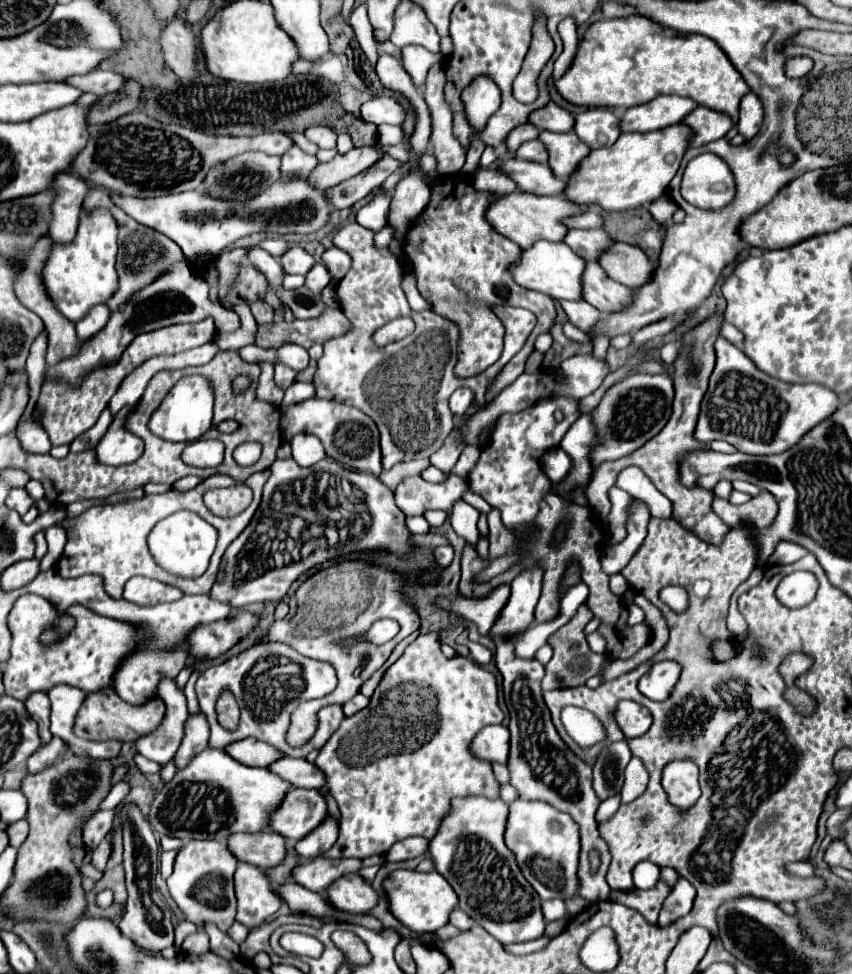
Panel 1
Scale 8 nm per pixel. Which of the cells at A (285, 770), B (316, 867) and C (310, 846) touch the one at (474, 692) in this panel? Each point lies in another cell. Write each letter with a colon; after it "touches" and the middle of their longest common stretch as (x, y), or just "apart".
A: touches (321, 771)
B: touches (351, 858)
C: touches (336, 840)

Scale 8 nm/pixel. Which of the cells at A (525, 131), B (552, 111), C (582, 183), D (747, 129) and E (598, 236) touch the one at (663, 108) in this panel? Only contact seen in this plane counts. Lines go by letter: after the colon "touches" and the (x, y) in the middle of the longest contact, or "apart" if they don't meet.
A: apart
B: apart
C: touches (650, 130)
D: apart
E: apart

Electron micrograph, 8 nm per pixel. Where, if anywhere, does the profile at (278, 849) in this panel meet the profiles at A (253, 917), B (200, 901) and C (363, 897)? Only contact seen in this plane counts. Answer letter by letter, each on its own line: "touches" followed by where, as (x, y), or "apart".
A: touches (252, 864)
B: touches (231, 851)
C: apart

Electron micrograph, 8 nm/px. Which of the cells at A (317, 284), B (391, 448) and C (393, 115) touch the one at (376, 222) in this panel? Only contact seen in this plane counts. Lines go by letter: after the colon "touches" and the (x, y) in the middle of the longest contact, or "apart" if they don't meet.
A: apart
B: touches (365, 226)
C: apart

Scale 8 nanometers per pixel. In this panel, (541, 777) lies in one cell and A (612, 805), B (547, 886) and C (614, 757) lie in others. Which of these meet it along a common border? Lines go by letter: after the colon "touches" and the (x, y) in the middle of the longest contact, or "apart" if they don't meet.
A: touches (596, 812)
B: touches (577, 825)
C: touches (592, 781)

